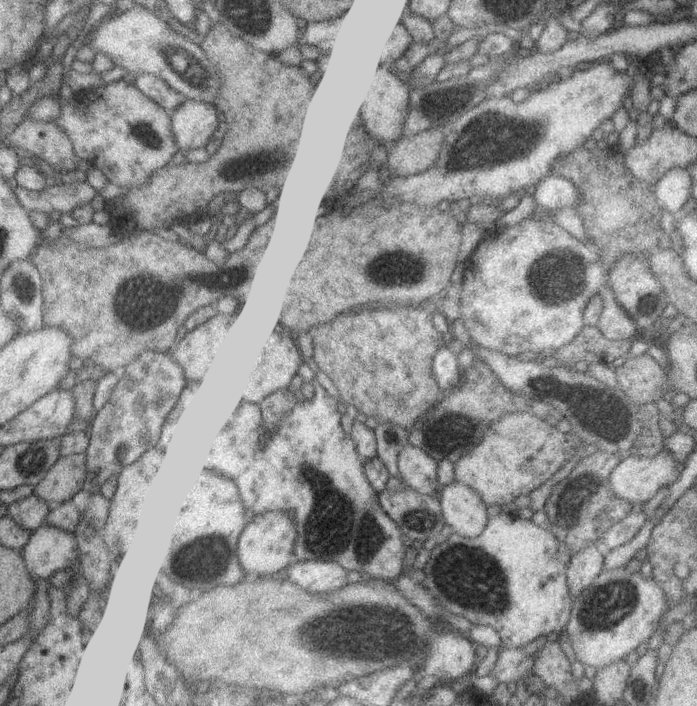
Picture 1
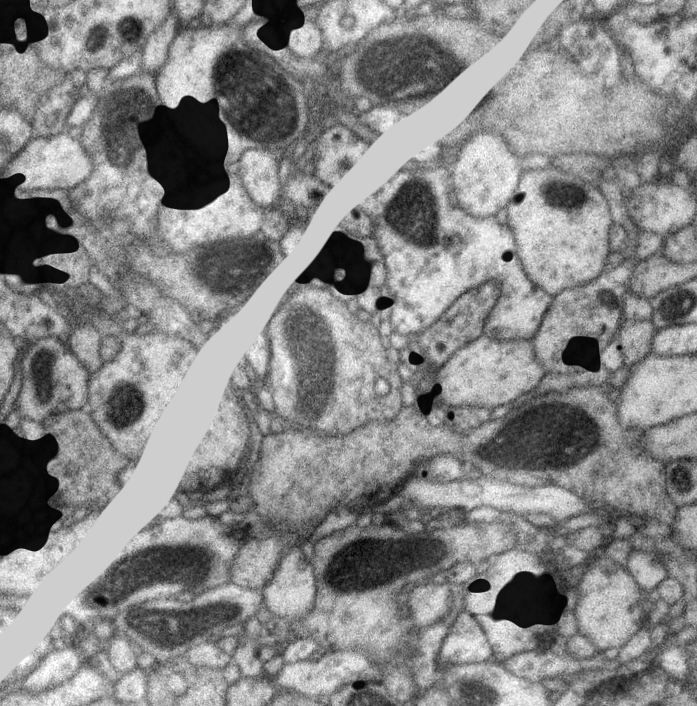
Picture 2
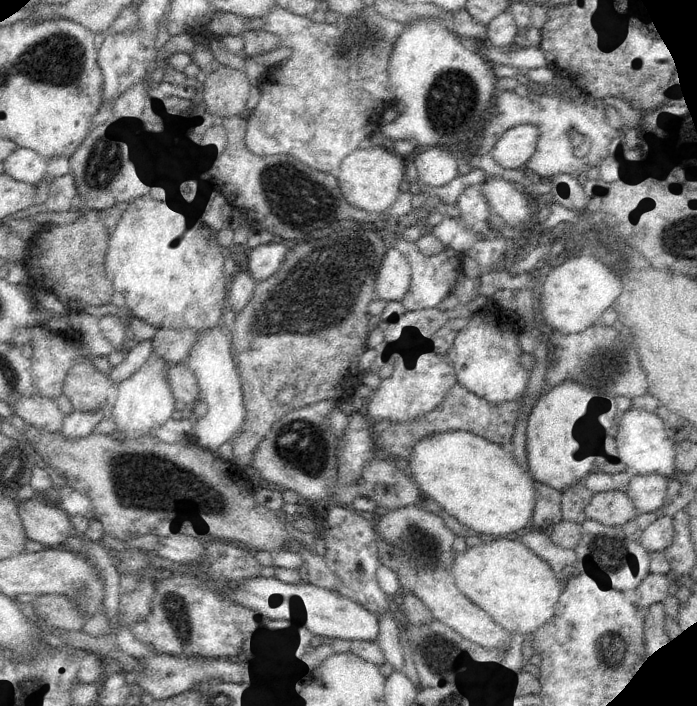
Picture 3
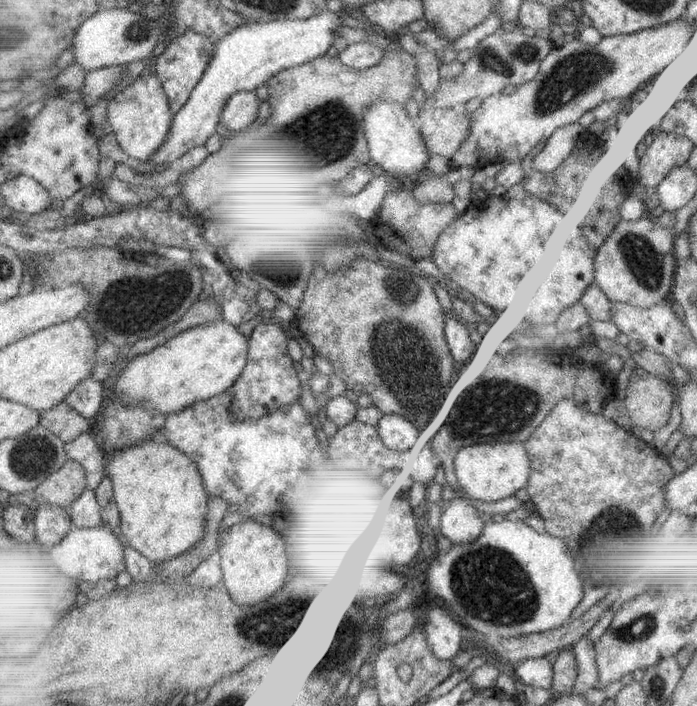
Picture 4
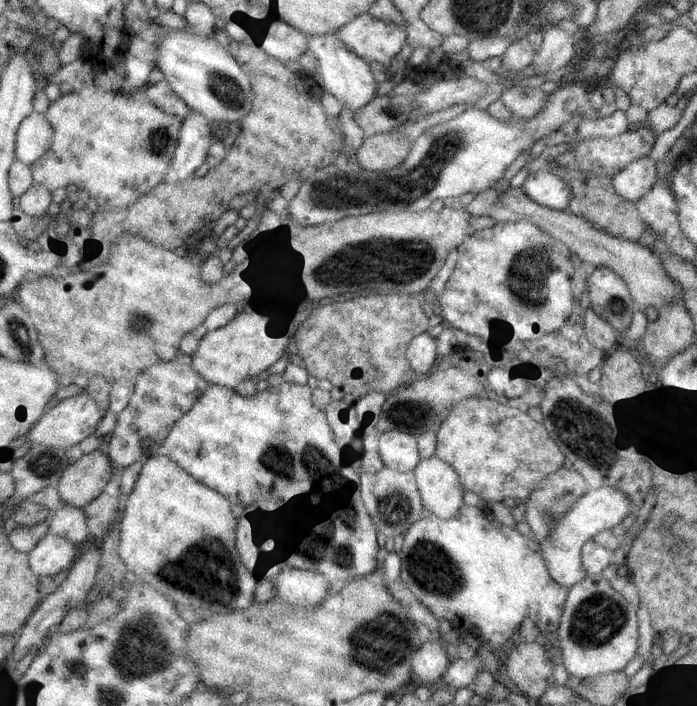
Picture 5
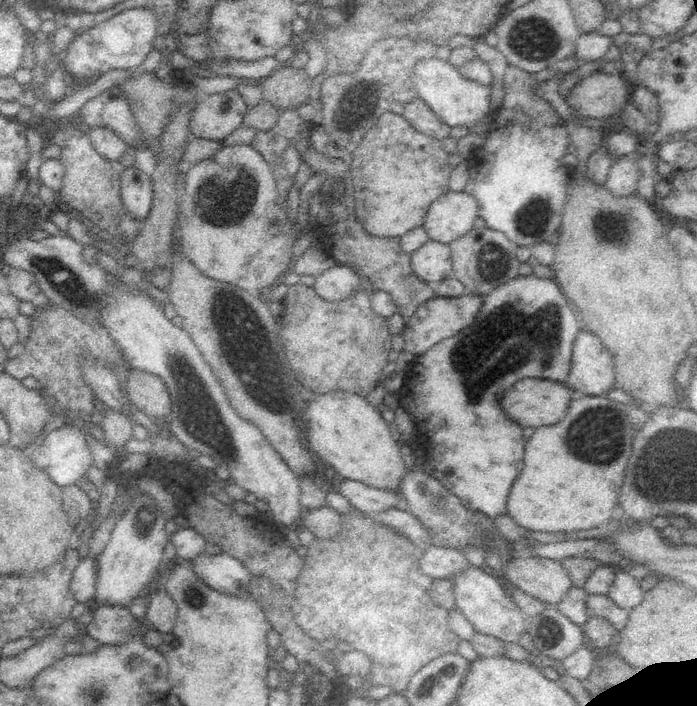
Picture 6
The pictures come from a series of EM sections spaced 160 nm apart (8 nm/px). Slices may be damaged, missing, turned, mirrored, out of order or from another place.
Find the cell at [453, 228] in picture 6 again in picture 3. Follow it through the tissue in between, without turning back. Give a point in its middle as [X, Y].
[438, 165]

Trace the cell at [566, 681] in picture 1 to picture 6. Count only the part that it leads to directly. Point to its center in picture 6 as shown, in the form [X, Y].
[598, 95]

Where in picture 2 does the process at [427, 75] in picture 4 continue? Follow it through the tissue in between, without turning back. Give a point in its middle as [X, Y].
[246, 655]

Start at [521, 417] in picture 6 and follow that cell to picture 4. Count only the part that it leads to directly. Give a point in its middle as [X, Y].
[254, 564]

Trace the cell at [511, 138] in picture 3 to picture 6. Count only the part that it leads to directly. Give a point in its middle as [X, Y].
[623, 180]

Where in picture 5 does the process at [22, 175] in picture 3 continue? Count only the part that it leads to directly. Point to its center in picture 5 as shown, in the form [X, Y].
[634, 181]

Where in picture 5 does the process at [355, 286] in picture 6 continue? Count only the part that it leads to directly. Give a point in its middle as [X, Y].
[421, 353]

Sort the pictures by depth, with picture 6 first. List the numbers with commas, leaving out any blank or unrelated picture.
6, 5, 1, 2, 4, 3

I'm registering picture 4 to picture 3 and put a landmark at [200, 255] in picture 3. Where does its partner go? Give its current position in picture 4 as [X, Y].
[500, 282]

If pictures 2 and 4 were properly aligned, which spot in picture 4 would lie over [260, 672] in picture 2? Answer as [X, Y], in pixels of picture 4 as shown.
[394, 30]

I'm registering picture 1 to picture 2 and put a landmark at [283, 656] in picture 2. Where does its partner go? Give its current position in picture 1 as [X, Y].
[397, 59]

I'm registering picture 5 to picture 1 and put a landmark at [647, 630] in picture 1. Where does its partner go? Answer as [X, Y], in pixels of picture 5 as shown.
[645, 647]

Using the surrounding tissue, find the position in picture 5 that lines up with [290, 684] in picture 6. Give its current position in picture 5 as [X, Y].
[51, 212]

